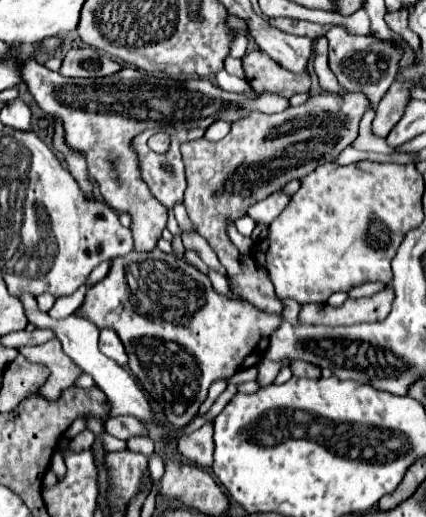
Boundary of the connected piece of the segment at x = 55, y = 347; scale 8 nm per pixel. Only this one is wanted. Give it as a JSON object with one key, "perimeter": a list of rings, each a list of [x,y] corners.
{"perimeter":[[[50,339],[42,345],[24,347],[18,351],[22,351],[26,357],[30,357],[30,361],[38,361],[50,369],[48,381],[44,383],[42,391],[44,391],[44,395],[48,395],[52,399],[56,399],[56,395],[60,395],[60,391],[64,391],[66,387],[72,387],[76,383],[76,379],[82,375],[82,369],[72,361],[72,357],[68,357],[64,353],[58,339]]]}

